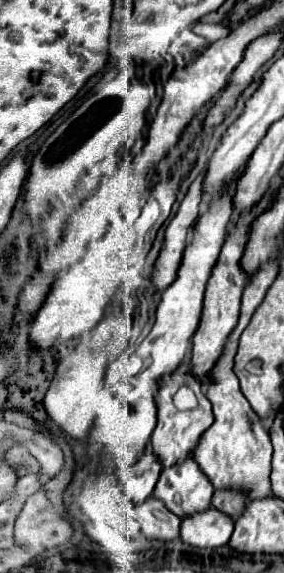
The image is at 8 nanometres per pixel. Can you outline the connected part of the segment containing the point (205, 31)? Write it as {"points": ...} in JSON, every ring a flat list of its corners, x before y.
{"points":[[199,22,199,24,195,24,195,28,193,28,195,34,207,38,209,42,217,42,217,40,221,40,221,38,227,38,233,30,235,30,235,26,229,26,229,24,225,24,225,22,221,22,221,24,217,24,217,22,211,22,211,24]]}

